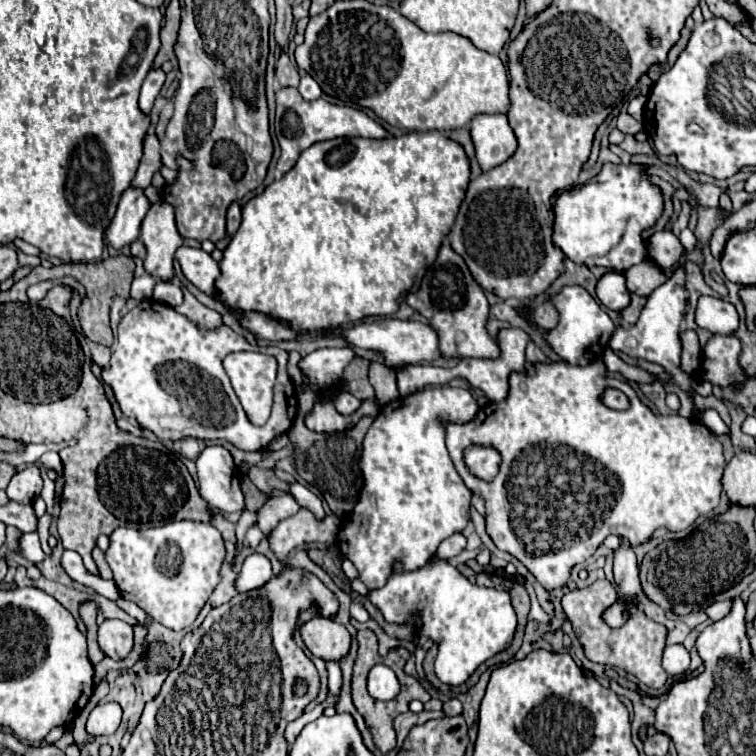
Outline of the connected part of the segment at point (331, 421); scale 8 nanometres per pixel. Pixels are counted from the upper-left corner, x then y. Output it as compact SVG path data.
M319 398L315 400L315 408L313 412L305 418L305 424L309 430L315 432L343 432L347 428L347 418L341 416L331 402L319 402Z

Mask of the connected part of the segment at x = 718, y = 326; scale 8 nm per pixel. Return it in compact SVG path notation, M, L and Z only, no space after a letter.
M701 296L695 310L695 322L699 328L705 328L713 334L733 334L739 326L739 316L733 304L721 298Z

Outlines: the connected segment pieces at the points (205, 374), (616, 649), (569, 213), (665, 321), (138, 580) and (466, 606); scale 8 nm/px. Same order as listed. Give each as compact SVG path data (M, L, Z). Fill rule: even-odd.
M141 300L133 310L129 310L119 322L117 334L117 350L111 356L111 368L103 370L103 380L113 388L115 398L119 402L121 412L127 418L135 418L141 428L151 430L161 440L181 440L181 438L203 438L203 440L227 440L235 448L245 452L261 452L265 450L273 438L285 434L297 412L297 398L295 388L289 374L287 374L287 360L289 354L275 346L253 346L243 336L233 332L229 326L219 326L215 330L201 330L185 316L177 314L171 306L165 306L157 300ZM239 351L257 351L277 358L277 384L274 387L273 406L271 416L265 426L253 426L233 388L229 386L229 376L223 368L223 358L227 354Z
M597 580L587 588L573 590L573 592L567 592L563 596L563 610L565 610L567 618L571 620L573 630L577 634L581 646L585 648L585 656L593 662L609 664L609 666L621 668L629 674L635 674L643 684L647 684L651 688L665 686L667 672L661 666L661 654L663 654L663 648L665 648L667 628L649 620L635 606L631 606L629 620L623 628L617 628L617 630L609 628L605 622L601 622L601 612L609 604L613 604L615 596L617 596L617 592L615 592L613 584L607 582L607 580Z
M605 164L601 172L587 181L583 186L575 186L571 190L563 190L553 204L553 244L573 262L589 264L589 266L603 266L609 270L627 270L633 264L647 260L647 250L641 238L641 232L655 224L663 210L661 192L647 182L647 174L643 172L645 166L629 164L629 166L615 166Z
M679 266L665 284L661 284L649 298L647 304L639 316L639 322L635 326L625 326L617 328L609 340L609 348L615 352L625 352L631 358L641 358L647 362L655 362L663 366L675 382L683 388L689 390L689 374L679 370L679 354L681 354L681 342L679 342L679 326L683 322L683 310L687 306L685 298L685 268Z
M171 520L163 526L148 524L145 529L144 526L119 527L113 530L109 540L105 560L113 570L119 594L171 630L191 626L219 582L219 570L225 558L219 530L203 522Z
M439 558L435 564L415 572L401 572L401 566L395 566L389 582L379 590L371 590L369 600L381 610L387 622L409 622L439 644L435 674L451 686L463 684L481 662L507 648L517 626L507 592L471 584L457 568Z

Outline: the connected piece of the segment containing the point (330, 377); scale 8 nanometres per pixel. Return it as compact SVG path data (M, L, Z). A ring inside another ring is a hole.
M319 348L301 360L303 372L311 380L313 390L321 390L323 386L333 384L343 376L347 364L355 358L353 348Z

